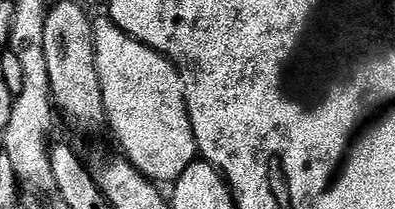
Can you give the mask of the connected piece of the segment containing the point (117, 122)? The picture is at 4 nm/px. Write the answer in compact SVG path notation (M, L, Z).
M102 17L96 20L97 62L107 67L107 123L117 127L117 143L122 147L124 158L144 173L146 179L158 185L173 185L177 178L198 158L197 142L193 136L193 126L189 120L189 110L185 104L185 90L181 84L181 74L170 59L151 49L145 43L130 37L113 24L112 19Z

